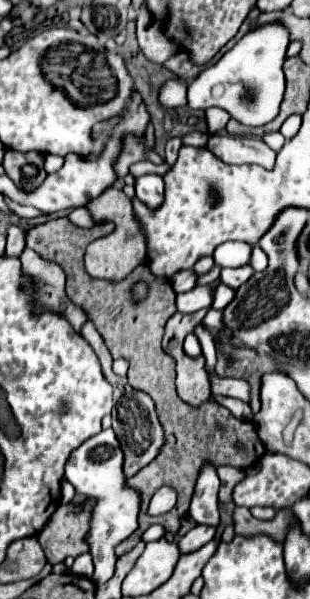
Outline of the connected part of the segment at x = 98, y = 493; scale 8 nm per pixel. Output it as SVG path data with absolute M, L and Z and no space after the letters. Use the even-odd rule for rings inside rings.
M107 428L101 434L89 438L81 448L77 448L77 452L73 452L73 456L69 458L69 464L65 466L65 478L75 486L79 494L95 500L95 506L91 510L91 528L85 536L85 542L89 544L89 554L93 556L93 582L107 582L115 572L115 546L137 530L137 516L141 506L141 494L137 490L131 492L131 488L127 486L127 478L123 474L123 450L117 442L115 432Z

